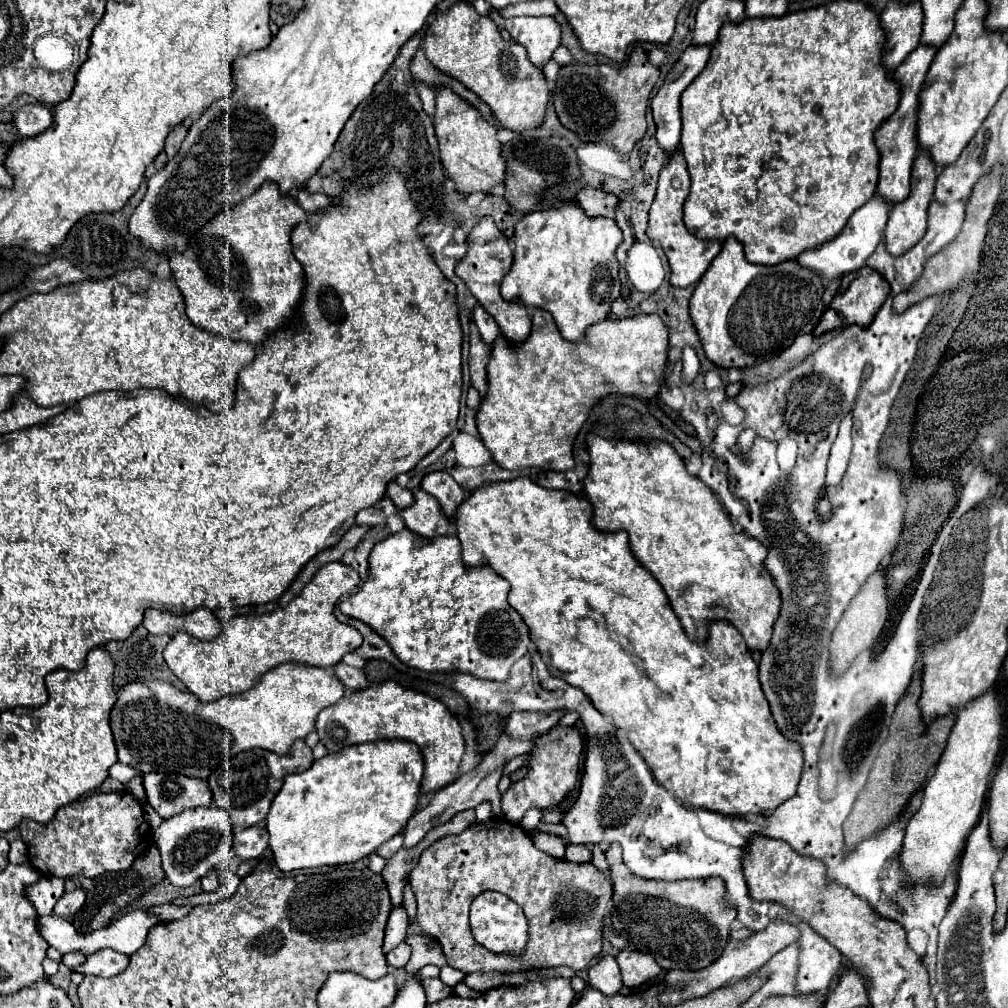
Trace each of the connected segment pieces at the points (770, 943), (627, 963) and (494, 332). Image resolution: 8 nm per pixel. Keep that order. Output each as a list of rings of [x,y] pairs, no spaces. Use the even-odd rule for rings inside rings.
[[[773,920],[765,932],[755,932],[753,936],[745,938],[745,940],[731,940],[727,944],[727,948],[723,950],[721,958],[711,964],[709,968],[705,970],[699,970],[699,972],[683,972],[683,970],[671,970],[667,972],[661,982],[667,986],[667,992],[663,992],[659,996],[659,1000],[667,1006],[667,1004],[679,1004],[681,1000],[687,1000],[687,998],[693,998],[693,996],[703,996],[707,992],[713,992],[715,988],[721,988],[721,986],[727,986],[727,984],[733,984],[733,982],[739,982],[743,978],[747,978],[749,974],[753,974],[755,970],[759,970],[763,964],[767,964],[777,952],[781,952],[783,948],[787,948],[789,944],[797,942],[799,940],[799,928],[787,920]],[[681,982],[687,982],[685,988],[679,988]]]
[[[621,950],[617,962],[627,988],[639,988],[659,978],[663,972],[651,954],[643,954],[639,950]]]
[[[479,304],[475,306],[473,320],[475,320],[477,328],[479,328],[479,334],[481,334],[483,342],[485,342],[485,344],[489,344],[489,346],[493,346],[495,338],[501,334],[501,332],[499,332],[499,326],[491,320],[491,316],[489,316],[489,314],[479,306]]]

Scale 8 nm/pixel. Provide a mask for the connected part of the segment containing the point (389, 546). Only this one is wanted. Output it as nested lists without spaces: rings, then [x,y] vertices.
[[[404,528],[400,532],[387,536],[385,540],[375,544],[375,548],[369,554],[369,570],[367,570],[367,580],[365,580],[363,588],[357,594],[345,598],[339,608],[341,608],[341,612],[345,616],[351,616],[351,618],[357,618],[357,620],[365,622],[371,630],[375,630],[381,638],[385,638],[387,644],[391,646],[393,654],[401,662],[405,662],[407,666],[413,666],[413,668],[419,668],[419,670],[425,670],[425,672],[465,672],[465,674],[473,674],[473,676],[485,678],[485,680],[507,680],[511,666],[521,656],[525,656],[525,652],[529,648],[529,642],[531,642],[527,624],[523,622],[523,618],[507,602],[509,588],[511,588],[509,582],[503,580],[499,574],[491,572],[489,566],[467,566],[467,564],[463,564],[463,560],[461,560],[461,544],[459,544],[457,536],[439,536],[439,538],[427,540],[427,538],[421,538],[418,534]]]

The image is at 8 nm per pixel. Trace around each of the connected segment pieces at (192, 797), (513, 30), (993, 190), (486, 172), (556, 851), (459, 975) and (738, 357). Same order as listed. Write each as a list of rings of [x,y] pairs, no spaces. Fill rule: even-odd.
[[[151,772],[143,776],[143,784],[149,804],[161,818],[171,818],[183,810],[213,804],[207,780]]]
[[[553,16],[509,18],[505,20],[505,28],[513,42],[525,46],[527,58],[539,68],[551,60],[553,52],[561,44],[561,28]]]
[[[995,164],[993,170],[987,176],[983,176],[983,180],[979,180],[979,184],[975,184],[975,188],[969,196],[969,202],[967,202],[965,222],[963,222],[959,236],[951,244],[947,244],[947,248],[943,248],[943,252],[937,252],[935,256],[931,256],[931,260],[927,260],[927,264],[923,268],[923,276],[919,276],[919,280],[915,280],[915,284],[911,284],[911,288],[907,292],[901,292],[899,296],[893,298],[893,306],[897,312],[903,312],[911,304],[917,304],[919,300],[923,300],[927,296],[933,296],[935,292],[937,294],[951,292],[953,288],[957,288],[957,284],[965,276],[973,274],[975,268],[979,268],[985,234],[987,234],[987,224],[989,224],[989,218],[999,200],[999,192],[1001,192],[1001,164]]]
[[[439,88],[433,124],[435,124],[435,134],[439,140],[441,162],[445,170],[449,172],[449,178],[455,182],[457,192],[489,194],[491,186],[503,184],[505,160],[501,156],[501,142],[497,140],[499,126],[495,122],[483,120],[477,108],[469,106],[463,98],[453,94],[449,88]]]
[[[537,834],[537,836],[533,838],[533,842],[535,842],[535,846],[537,846],[541,852],[545,852],[545,854],[549,854],[549,856],[553,856],[553,858],[563,860],[563,856],[565,856],[565,846],[563,846],[563,840],[561,840],[559,836],[553,836],[553,834]]]
[[[445,966],[441,968],[441,976],[439,976],[447,986],[455,986],[459,984],[463,978],[465,978],[465,972],[457,970],[457,968],[451,968],[451,966]]]
[[[729,236],[699,280],[689,312],[703,340],[705,354],[713,364],[727,370],[751,368],[777,356],[797,336],[815,330],[825,312],[825,288],[823,276],[799,268],[797,260],[775,266],[747,262],[743,244]]]

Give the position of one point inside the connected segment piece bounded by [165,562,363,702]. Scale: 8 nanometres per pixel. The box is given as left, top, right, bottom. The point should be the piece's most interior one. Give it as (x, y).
(306, 630)

